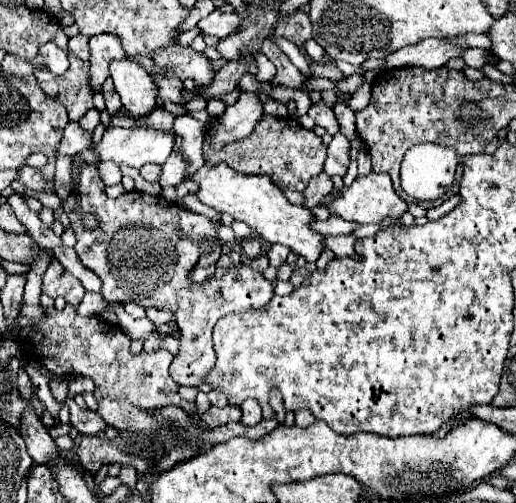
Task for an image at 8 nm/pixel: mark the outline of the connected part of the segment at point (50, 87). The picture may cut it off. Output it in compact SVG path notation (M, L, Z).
M69 54L69 70L63 76L51 74L47 68L39 68L35 74L39 86L49 96L57 98L69 112L69 120L77 122L87 110L93 108L93 94L87 80L89 62L83 62Z

